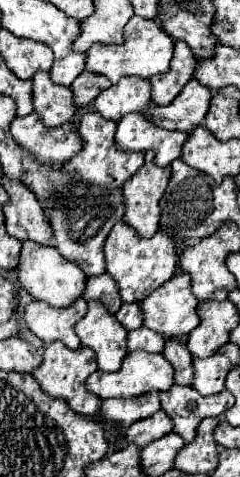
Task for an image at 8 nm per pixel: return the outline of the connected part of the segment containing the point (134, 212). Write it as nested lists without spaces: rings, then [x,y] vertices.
[[[145,153],[143,167],[123,185],[125,215],[123,223],[133,227],[139,237],[153,237],[159,229],[159,201],[165,193],[171,169],[157,167],[153,153]]]

